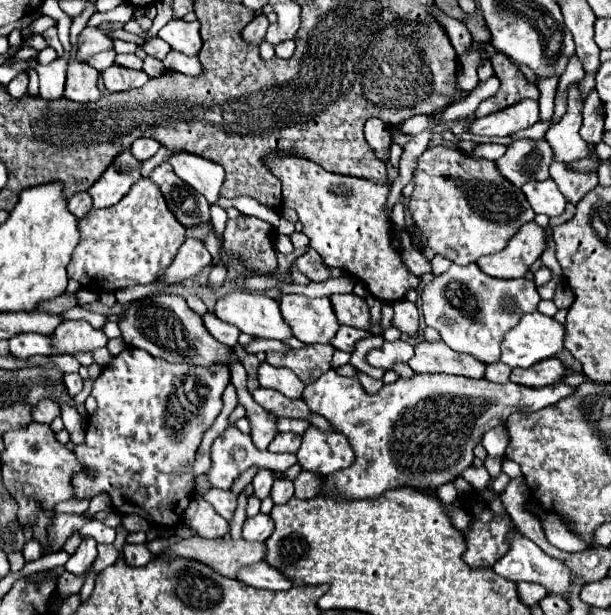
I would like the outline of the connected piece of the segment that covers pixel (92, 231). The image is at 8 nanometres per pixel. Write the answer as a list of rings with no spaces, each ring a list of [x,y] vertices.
[[[141,179],[119,203],[105,209],[91,209],[87,217],[79,221],[81,241],[73,251],[71,263],[69,263],[69,277],[79,281],[85,289],[91,289],[95,293],[115,293],[125,287],[135,285],[147,285],[159,279],[167,265],[177,255],[177,249],[185,241],[185,229],[179,225],[175,215],[167,209],[167,203],[159,191],[159,187],[151,179]]]

